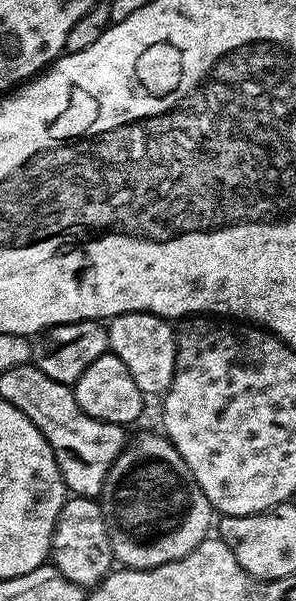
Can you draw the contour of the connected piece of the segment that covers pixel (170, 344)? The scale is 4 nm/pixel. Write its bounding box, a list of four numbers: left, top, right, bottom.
[107,313,177,395]

